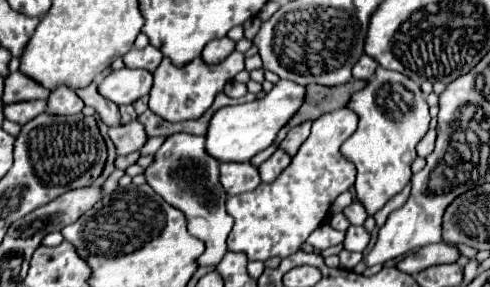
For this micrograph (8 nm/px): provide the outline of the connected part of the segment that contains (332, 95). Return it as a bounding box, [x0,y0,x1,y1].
[275,81,367,145]

